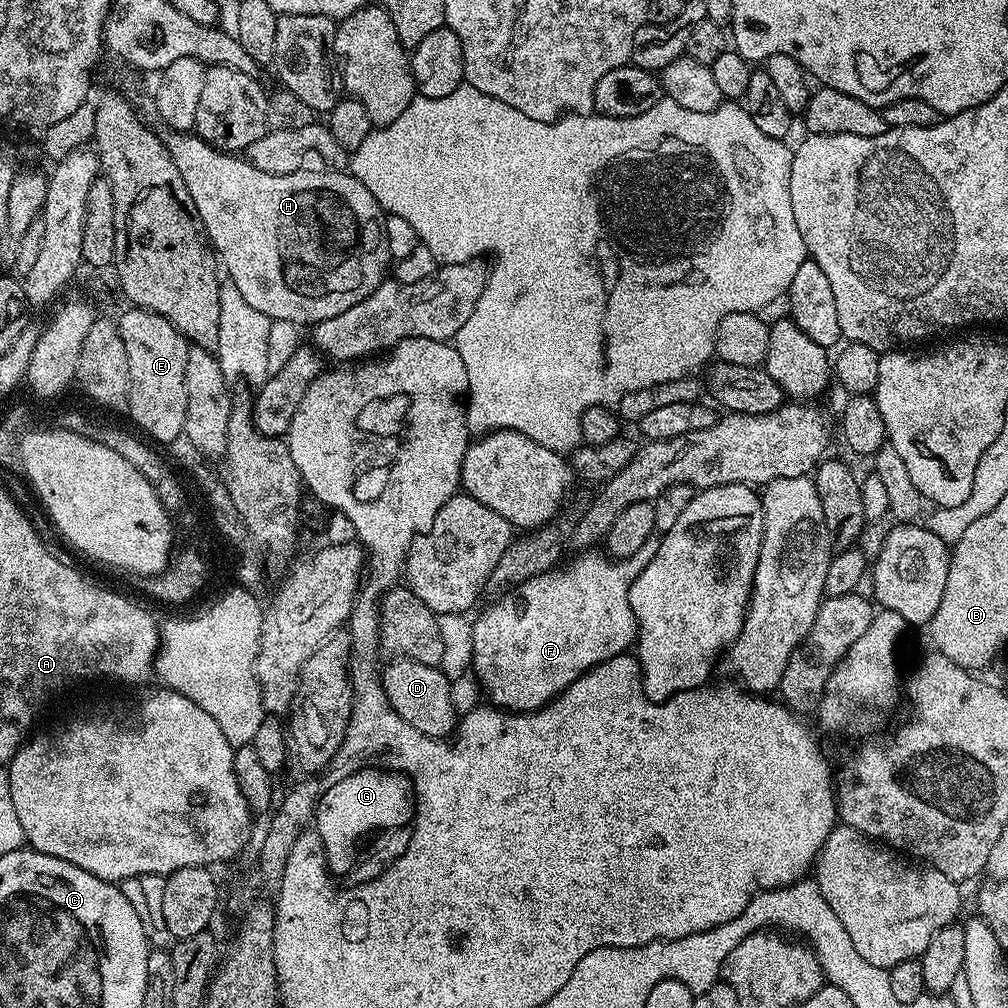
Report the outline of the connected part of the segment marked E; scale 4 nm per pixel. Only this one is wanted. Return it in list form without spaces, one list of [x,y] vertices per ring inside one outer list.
[[[135,306],[127,310],[129,312],[118,316],[130,370],[126,412],[132,415],[137,424],[135,427],[149,441],[157,445],[168,444],[171,440],[181,439],[186,422],[186,358],[190,340],[162,314]]]

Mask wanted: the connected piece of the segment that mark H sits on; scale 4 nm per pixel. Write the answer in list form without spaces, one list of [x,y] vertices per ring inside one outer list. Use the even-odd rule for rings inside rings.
[[[169,131],[163,137],[164,145],[170,150],[170,158],[178,166],[178,174],[182,174],[182,182],[186,182],[186,190],[190,190],[190,198],[194,198],[196,213],[200,215],[200,221],[204,227],[205,233],[218,257],[219,263],[228,273],[227,279],[238,286],[238,291],[254,310],[262,310],[272,320],[285,320],[292,322],[297,326],[315,326],[321,324],[326,318],[334,318],[350,306],[362,302],[379,284],[384,283],[390,272],[390,257],[388,247],[386,246],[386,234],[384,233],[385,211],[381,208],[379,202],[375,200],[374,194],[370,192],[353,174],[341,170],[338,172],[295,172],[294,174],[266,174],[266,170],[258,170],[243,155],[233,154],[223,151],[219,148],[213,148],[207,144],[200,136],[195,134],[185,134],[183,132]]]

